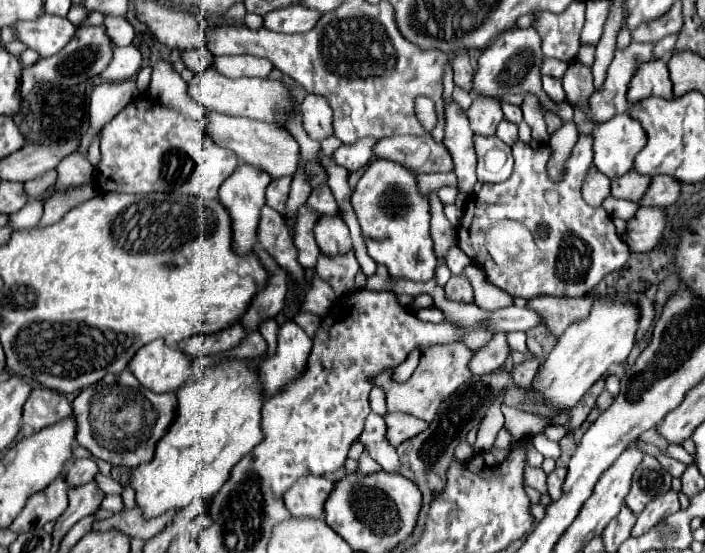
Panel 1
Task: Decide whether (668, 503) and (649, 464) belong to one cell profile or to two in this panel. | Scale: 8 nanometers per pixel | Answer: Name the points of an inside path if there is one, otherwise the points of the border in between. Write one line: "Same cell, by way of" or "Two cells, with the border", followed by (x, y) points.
Two cells, with the border (637, 516), (642, 513), (650, 501), (653, 501), (659, 494), (667, 493), (671, 488)

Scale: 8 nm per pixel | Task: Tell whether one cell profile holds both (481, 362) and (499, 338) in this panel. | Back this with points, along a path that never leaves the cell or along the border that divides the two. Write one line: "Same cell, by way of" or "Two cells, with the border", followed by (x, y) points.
Same cell, by way of (490, 351)

